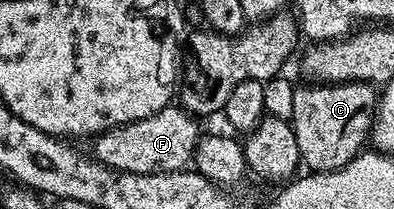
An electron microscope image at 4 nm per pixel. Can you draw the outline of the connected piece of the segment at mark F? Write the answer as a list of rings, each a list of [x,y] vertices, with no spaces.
[[[171,103],[156,111],[156,115],[148,115],[148,119],[136,119],[97,134],[92,141],[92,156],[108,167],[129,173],[175,173],[187,168],[194,160],[200,136],[197,123],[185,109]]]

